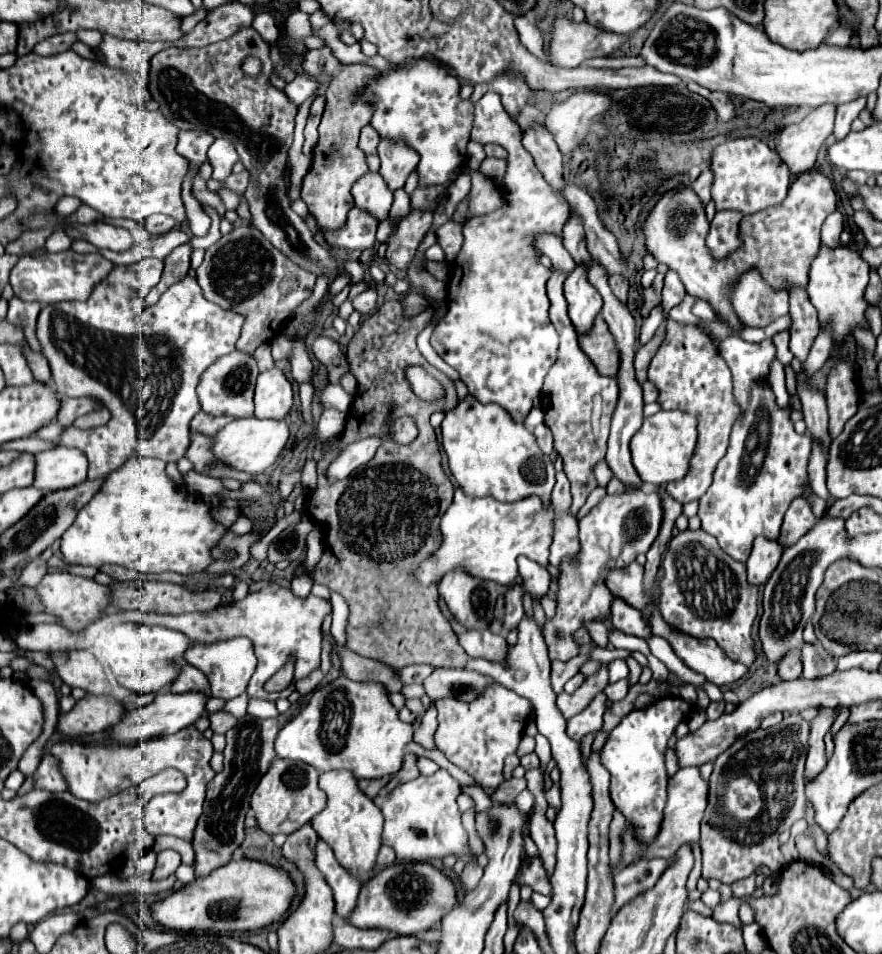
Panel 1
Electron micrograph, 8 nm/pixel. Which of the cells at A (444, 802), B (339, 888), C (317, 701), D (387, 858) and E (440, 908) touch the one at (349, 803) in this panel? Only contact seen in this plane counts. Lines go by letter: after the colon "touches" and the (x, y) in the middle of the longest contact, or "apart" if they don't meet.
A: touches (383, 820)
B: touches (340, 861)
C: touches (341, 768)
D: touches (376, 856)
E: touches (370, 877)

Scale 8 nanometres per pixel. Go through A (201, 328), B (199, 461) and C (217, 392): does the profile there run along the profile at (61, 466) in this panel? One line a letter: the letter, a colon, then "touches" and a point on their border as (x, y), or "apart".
A: touches (82, 452)
B: apart
C: apart

